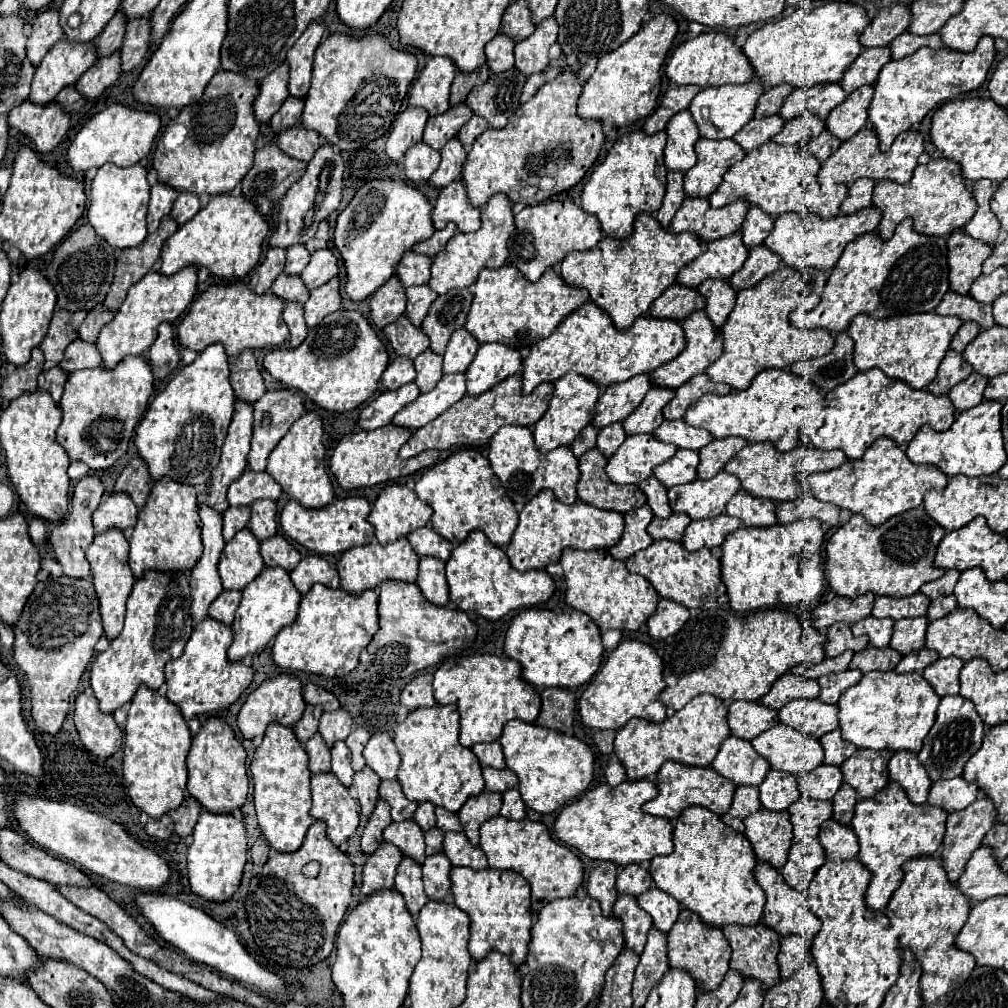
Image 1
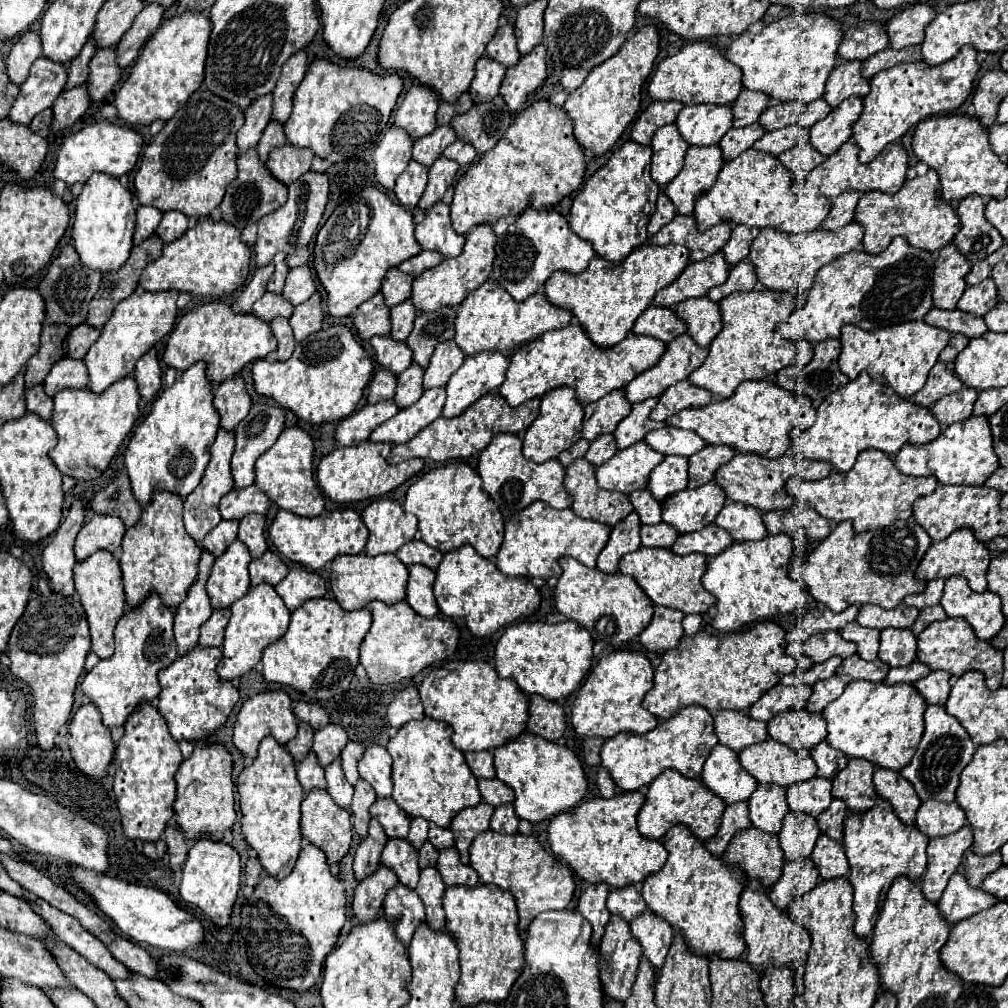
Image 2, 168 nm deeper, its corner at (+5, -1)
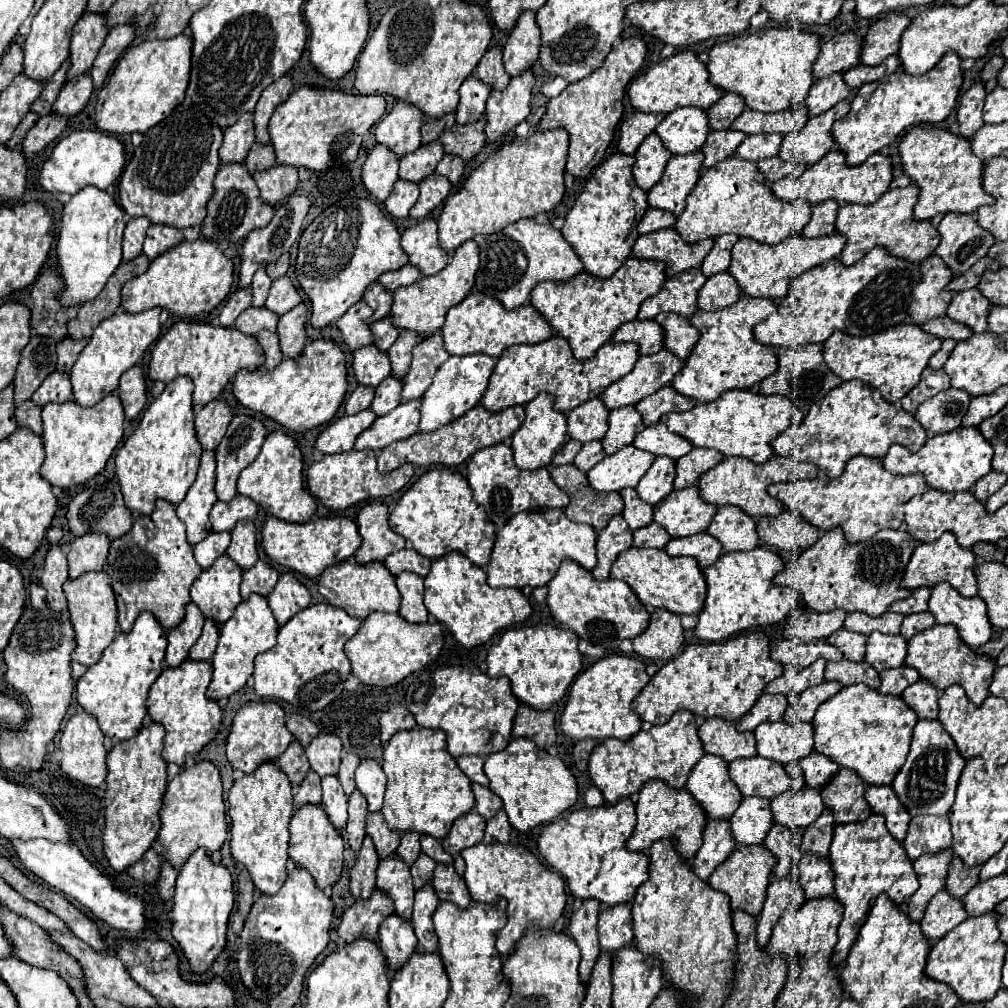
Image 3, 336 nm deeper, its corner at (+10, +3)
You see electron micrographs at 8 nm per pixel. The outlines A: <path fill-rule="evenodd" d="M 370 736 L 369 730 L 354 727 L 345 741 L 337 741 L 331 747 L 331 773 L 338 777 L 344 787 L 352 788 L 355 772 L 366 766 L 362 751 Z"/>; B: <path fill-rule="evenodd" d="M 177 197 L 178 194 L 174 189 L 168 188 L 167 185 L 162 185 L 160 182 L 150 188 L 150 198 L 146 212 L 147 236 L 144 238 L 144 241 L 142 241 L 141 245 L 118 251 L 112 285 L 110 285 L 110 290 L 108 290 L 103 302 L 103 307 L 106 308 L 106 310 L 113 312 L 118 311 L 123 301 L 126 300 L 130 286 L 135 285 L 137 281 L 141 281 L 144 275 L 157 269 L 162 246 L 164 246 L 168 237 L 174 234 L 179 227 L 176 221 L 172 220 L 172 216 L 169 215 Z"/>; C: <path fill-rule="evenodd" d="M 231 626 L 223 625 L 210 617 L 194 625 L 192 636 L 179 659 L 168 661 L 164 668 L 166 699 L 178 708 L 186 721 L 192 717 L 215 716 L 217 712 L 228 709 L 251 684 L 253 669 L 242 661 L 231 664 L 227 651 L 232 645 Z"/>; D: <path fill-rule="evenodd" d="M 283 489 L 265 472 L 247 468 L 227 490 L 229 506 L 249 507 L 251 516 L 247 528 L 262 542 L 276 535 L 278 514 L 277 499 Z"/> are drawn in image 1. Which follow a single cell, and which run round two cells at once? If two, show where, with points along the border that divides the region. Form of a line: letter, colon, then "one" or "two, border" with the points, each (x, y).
A: two, border (345, 741), (349, 748), (350, 765), (355, 771)
B: two, border (168, 215), (165, 215), (160, 220), (154, 232), (147, 234)
C: one
D: two, border (275, 502), (270, 498), (257, 498), (248, 506)

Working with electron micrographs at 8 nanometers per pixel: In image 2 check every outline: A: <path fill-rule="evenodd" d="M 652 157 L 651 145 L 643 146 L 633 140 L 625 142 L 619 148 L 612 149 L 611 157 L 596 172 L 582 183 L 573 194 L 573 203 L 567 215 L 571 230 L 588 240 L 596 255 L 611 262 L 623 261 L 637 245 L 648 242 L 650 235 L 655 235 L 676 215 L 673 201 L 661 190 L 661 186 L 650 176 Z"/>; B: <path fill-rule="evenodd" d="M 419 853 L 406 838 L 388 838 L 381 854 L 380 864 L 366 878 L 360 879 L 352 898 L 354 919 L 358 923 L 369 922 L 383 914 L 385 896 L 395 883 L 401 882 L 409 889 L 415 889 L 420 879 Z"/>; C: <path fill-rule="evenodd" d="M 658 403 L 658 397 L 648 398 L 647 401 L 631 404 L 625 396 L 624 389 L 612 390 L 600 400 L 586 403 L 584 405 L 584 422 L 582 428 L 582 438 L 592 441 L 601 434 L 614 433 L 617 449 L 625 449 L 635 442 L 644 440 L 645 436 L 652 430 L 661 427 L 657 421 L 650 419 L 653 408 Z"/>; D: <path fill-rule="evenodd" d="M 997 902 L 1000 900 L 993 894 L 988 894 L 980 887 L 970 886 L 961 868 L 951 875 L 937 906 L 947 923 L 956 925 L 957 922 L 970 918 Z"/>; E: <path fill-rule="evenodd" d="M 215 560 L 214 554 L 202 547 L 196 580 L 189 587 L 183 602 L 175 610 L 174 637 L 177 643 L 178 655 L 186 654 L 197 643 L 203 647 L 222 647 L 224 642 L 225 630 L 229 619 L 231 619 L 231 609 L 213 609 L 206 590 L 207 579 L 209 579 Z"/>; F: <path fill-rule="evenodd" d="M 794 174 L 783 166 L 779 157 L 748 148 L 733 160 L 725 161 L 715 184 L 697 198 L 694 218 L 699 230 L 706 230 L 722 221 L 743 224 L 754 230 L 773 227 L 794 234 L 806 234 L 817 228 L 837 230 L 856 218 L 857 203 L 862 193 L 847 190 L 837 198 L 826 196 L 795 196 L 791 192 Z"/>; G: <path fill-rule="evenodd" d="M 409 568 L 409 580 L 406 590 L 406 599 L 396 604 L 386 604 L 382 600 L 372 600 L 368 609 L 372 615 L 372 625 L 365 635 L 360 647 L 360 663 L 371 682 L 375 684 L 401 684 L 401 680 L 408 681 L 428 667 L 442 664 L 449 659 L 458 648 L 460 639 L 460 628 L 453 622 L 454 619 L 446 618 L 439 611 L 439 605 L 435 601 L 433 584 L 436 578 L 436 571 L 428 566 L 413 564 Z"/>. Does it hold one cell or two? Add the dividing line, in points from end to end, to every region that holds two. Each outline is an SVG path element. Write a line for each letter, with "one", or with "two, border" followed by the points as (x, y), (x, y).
A: two, border (661, 190), (657, 194), (655, 208), (646, 223), (646, 230), (649, 235)
B: two, border (380, 863), (388, 865), (398, 880)
C: two, border (632, 404), (629, 412), (616, 425), (614, 432)
D: one
E: two, border (214, 609), (199, 628), (198, 642)
F: two, border (832, 199), (830, 209), (822, 219), (821, 226)
G: two, border (406, 599), (406, 602), (420, 615), (432, 617), (440, 614)

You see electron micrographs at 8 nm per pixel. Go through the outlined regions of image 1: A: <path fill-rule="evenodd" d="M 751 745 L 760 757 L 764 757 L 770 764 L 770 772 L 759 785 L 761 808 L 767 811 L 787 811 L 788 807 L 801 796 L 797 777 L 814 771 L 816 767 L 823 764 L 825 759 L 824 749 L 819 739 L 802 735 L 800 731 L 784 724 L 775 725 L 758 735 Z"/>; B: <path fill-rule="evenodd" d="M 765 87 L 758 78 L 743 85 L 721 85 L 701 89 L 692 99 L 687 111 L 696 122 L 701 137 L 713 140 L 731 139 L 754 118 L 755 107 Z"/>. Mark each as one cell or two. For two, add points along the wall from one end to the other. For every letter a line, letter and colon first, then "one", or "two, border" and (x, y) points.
A: two, border (770, 770), (782, 770), (796, 778)
B: one

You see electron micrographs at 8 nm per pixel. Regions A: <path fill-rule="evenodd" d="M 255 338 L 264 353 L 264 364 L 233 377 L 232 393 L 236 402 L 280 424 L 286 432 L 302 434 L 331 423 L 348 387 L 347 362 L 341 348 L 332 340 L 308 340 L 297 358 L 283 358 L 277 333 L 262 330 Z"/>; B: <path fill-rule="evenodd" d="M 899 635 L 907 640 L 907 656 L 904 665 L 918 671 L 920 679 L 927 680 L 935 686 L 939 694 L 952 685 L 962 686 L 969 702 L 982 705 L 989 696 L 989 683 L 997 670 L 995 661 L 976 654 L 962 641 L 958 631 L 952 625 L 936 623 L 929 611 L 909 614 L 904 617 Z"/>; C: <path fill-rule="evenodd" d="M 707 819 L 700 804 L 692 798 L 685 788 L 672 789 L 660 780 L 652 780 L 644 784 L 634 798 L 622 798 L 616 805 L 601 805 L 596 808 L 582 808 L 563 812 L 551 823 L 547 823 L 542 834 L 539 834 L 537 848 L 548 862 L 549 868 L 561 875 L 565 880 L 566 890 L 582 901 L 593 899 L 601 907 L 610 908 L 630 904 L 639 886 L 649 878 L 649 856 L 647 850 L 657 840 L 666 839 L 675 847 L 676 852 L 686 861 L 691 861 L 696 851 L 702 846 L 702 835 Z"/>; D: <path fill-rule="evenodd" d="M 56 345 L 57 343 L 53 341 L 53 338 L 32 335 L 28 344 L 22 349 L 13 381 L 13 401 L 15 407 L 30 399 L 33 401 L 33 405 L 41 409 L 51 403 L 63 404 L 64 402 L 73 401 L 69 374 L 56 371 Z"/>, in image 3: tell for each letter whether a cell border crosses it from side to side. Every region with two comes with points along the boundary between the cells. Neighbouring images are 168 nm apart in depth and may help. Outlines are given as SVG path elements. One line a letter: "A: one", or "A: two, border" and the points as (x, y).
A: two, border (283, 358), (274, 369), (262, 369)
B: two, border (937, 623), (925, 630), (919, 631), (907, 641)
C: two, border (635, 800), (634, 813), (636, 823), (625, 842), (626, 847), (630, 851), (645, 852)
D: two, border (55, 371), (50, 373), (39, 384), (31, 398)

